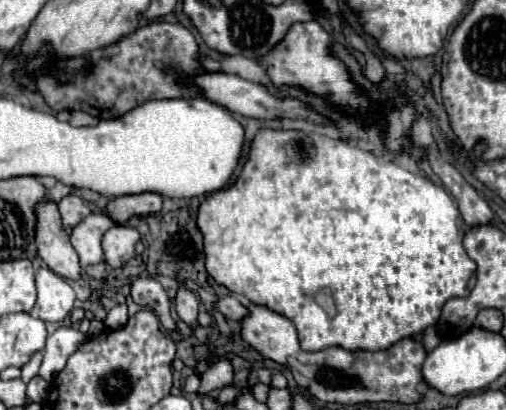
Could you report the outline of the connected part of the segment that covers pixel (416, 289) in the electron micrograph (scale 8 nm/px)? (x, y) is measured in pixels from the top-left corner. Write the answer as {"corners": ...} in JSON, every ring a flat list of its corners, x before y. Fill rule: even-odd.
{"corners":[[261,128,251,142,247,162,245,162,243,170,239,172,237,180,229,188,217,190,201,202,199,214,197,214,197,226,199,226,199,230,203,234,203,242,205,242,205,268,215,278,217,284,223,284,231,292,243,294,243,296,247,296,247,300,251,300,259,306,267,306,269,310,289,318,297,328,301,348,309,350,309,352,325,350,329,346,341,346,343,350,387,350,401,338,419,336,427,326,435,324,437,318,441,316,441,308,447,300,471,294,471,290,475,286,475,268,477,266,465,254,465,248,461,244,463,234,465,234,465,222,457,210,455,200,441,186,435,186,429,178,423,178,423,176,411,174,409,170,403,170,401,166,397,166,393,162,381,162,371,152,349,146,347,142,343,142,339,138,331,138,327,134,311,134,311,146,313,146,311,156,301,156,299,160,295,160,287,150,287,144,291,142,293,134,295,132,291,132,291,130],[325,286,333,290,333,298,335,298,335,306,337,306,335,318,327,318,323,308,313,302,313,294]]}

